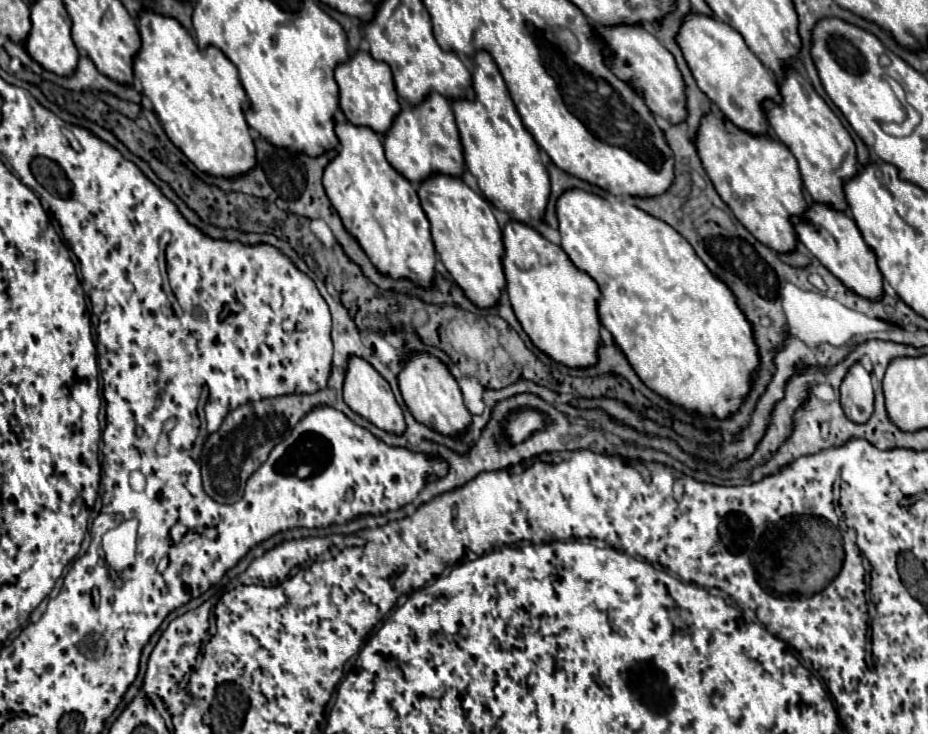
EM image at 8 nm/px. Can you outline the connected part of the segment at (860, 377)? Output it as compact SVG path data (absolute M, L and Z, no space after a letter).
M856 361L842 379L840 385L840 403L844 413L852 421L868 421L874 409L874 391L870 373L864 369L860 361Z

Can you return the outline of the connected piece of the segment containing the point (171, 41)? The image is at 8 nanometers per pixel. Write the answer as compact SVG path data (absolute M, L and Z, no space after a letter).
M152 9L138 13L138 31L142 47L134 55L134 75L140 79L142 93L152 101L152 107L168 137L204 173L230 177L234 173L246 173L246 169L254 165L254 141L242 113L246 93L240 85L234 63L216 47L200 49L194 35L178 19L164 17Z

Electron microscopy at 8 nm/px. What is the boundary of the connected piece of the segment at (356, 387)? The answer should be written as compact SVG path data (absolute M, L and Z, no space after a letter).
M356 355L348 357L348 369L346 369L346 379L344 379L344 401L352 411L360 413L362 417L372 421L380 429L386 429L392 433L402 433L406 429L402 409L396 403L396 397L388 381L362 357L356 357Z

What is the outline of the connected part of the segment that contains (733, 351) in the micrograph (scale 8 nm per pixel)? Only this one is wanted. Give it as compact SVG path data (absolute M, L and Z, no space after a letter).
M566 189L558 197L556 217L562 235L562 249L576 269L588 273L598 283L600 321L612 333L638 377L658 395L688 411L716 415L718 419L734 413L748 393L750 379L758 367L758 351L752 339L752 327L738 309L730 289L722 285L722 281L718 281L702 261L698 261L692 245L668 223L652 217L636 205L622 201L610 203L604 197L582 189Z

